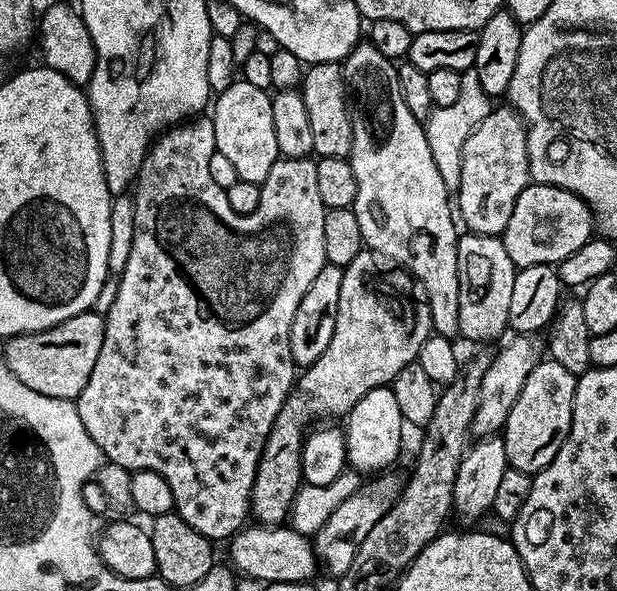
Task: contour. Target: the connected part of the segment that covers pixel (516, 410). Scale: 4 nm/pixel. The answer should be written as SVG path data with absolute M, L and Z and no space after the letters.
M551 358L541 359L540 363L534 366L534 370L530 370L530 378L526 378L514 406L510 406L510 414L502 429L509 468L535 474L546 466L550 466L550 462L554 462L554 454L558 454L558 450L570 430L577 379L577 376Z

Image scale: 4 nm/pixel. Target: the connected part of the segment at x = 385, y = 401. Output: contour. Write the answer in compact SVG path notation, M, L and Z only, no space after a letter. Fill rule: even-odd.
M389 385L375 387L369 393L356 402L351 408L344 420L345 440L347 442L347 458L348 464L359 473L374 472L376 474L385 471L400 454L402 446L402 434L406 430L406 423L400 412L400 407L394 395L392 388Z

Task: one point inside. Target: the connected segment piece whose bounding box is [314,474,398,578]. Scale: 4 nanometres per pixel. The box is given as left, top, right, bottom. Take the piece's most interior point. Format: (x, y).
(337, 540)

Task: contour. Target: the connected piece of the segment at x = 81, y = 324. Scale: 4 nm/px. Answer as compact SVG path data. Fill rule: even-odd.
M89 310L41 332L7 337L2 358L22 386L30 386L30 390L50 398L75 401L90 378L90 370L94 370L94 362L98 362L103 337L104 316Z

